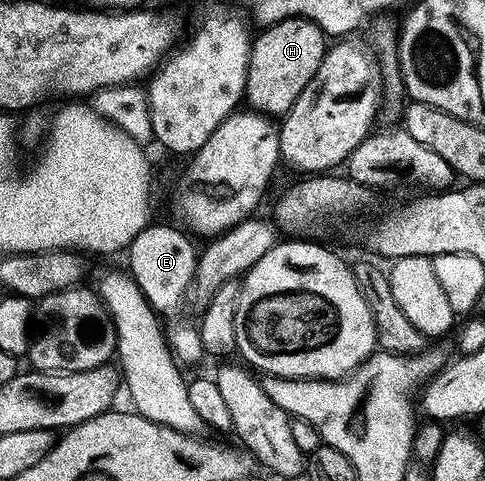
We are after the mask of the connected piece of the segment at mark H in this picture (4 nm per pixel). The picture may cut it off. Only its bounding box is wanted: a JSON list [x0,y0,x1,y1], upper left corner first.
[245,16,329,118]

